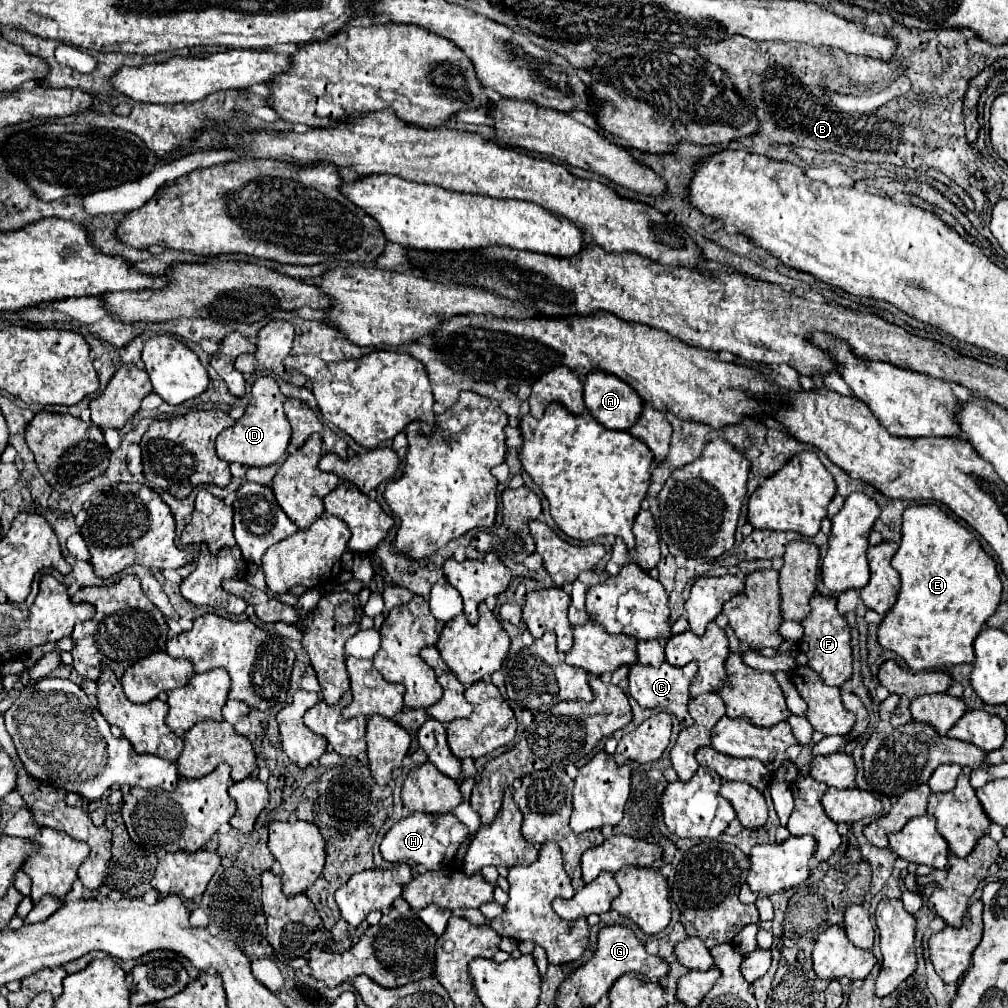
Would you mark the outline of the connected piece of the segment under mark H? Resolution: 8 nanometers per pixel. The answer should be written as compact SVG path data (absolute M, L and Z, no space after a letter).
M410 814L398 820L382 838L380 854L386 862L416 862L426 870L448 868L454 862L458 846L468 840L470 832L454 814Z

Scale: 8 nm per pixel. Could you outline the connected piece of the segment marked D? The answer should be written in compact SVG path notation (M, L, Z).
M260 376L252 384L252 398L246 406L246 412L232 428L218 434L216 438L216 452L226 462L238 462L244 466L270 466L276 464L280 458L286 456L286 448L290 442L290 428L288 418L282 410L284 396L272 376Z

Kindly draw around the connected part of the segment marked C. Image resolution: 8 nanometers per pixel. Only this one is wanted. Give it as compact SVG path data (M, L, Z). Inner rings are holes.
M662 662L660 666L642 666L642 664L632 664L630 674L628 674L628 692L630 696L642 706L642 708L652 708L652 710L664 710L672 716L678 718L682 726L690 726L692 718L688 716L688 686L692 682L692 676L696 672L696 664L686 664L686 666L670 666Z

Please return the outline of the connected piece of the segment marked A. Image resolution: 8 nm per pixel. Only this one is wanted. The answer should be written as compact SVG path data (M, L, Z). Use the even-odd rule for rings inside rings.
M590 372L584 382L584 402L592 418L608 430L628 432L640 412L642 398L616 376L606 376L604 372Z

